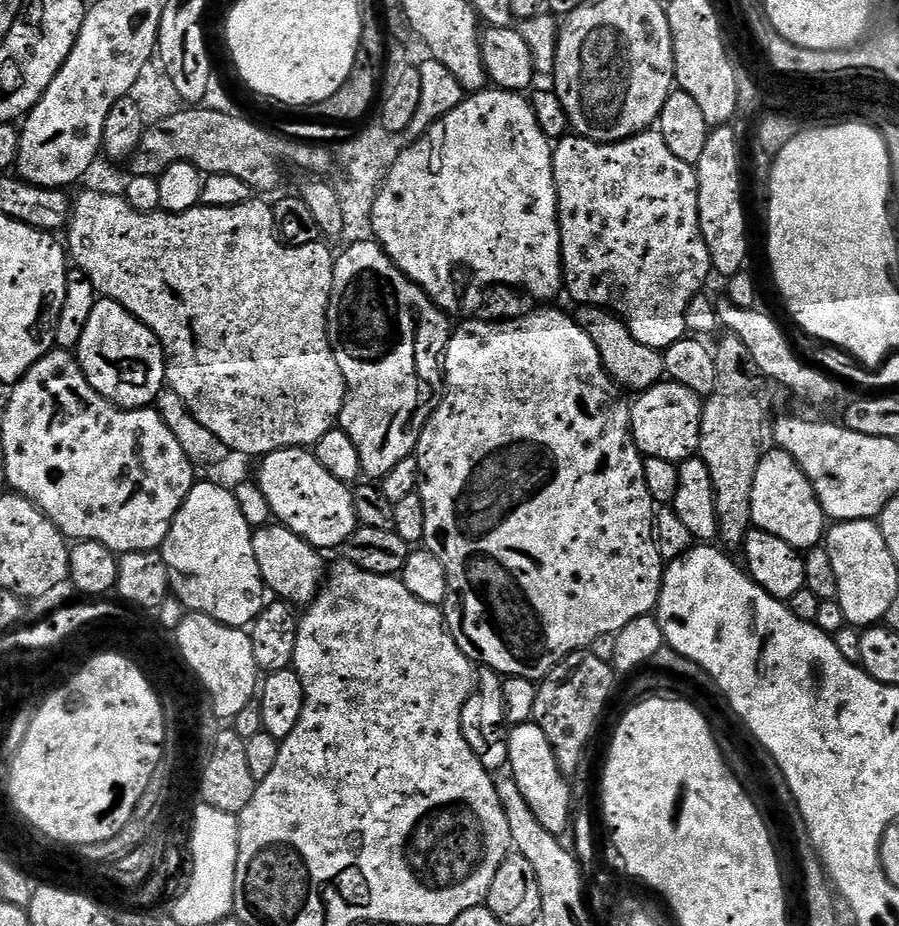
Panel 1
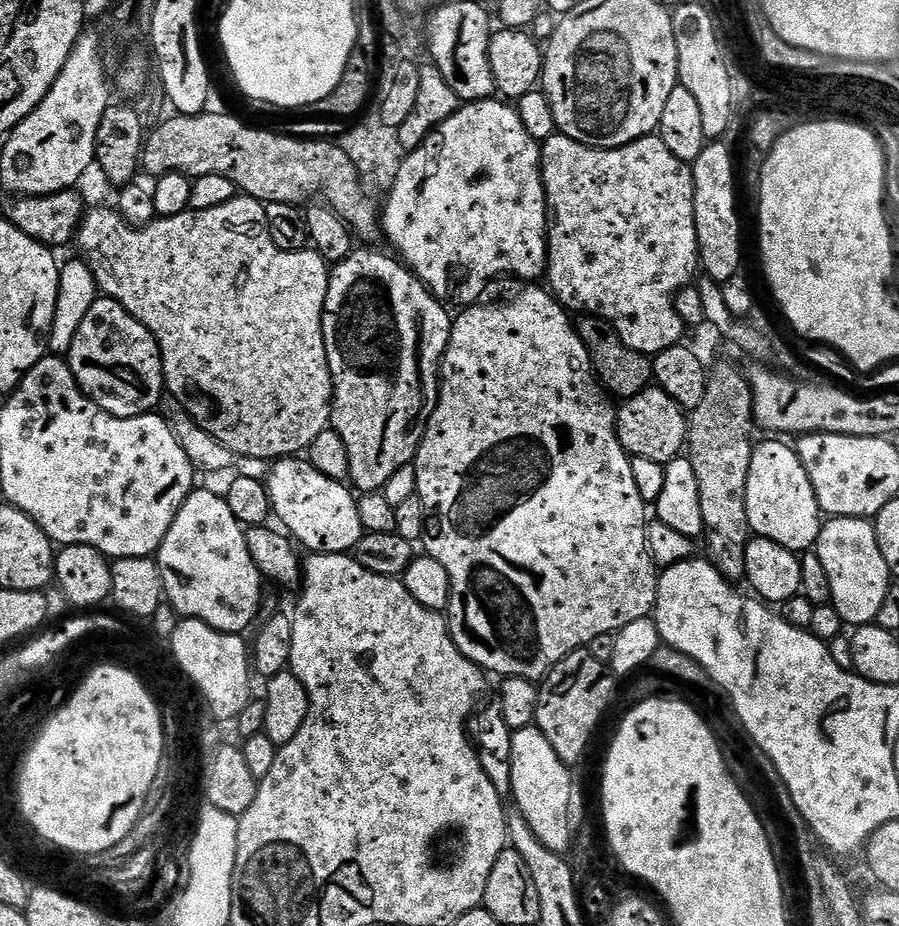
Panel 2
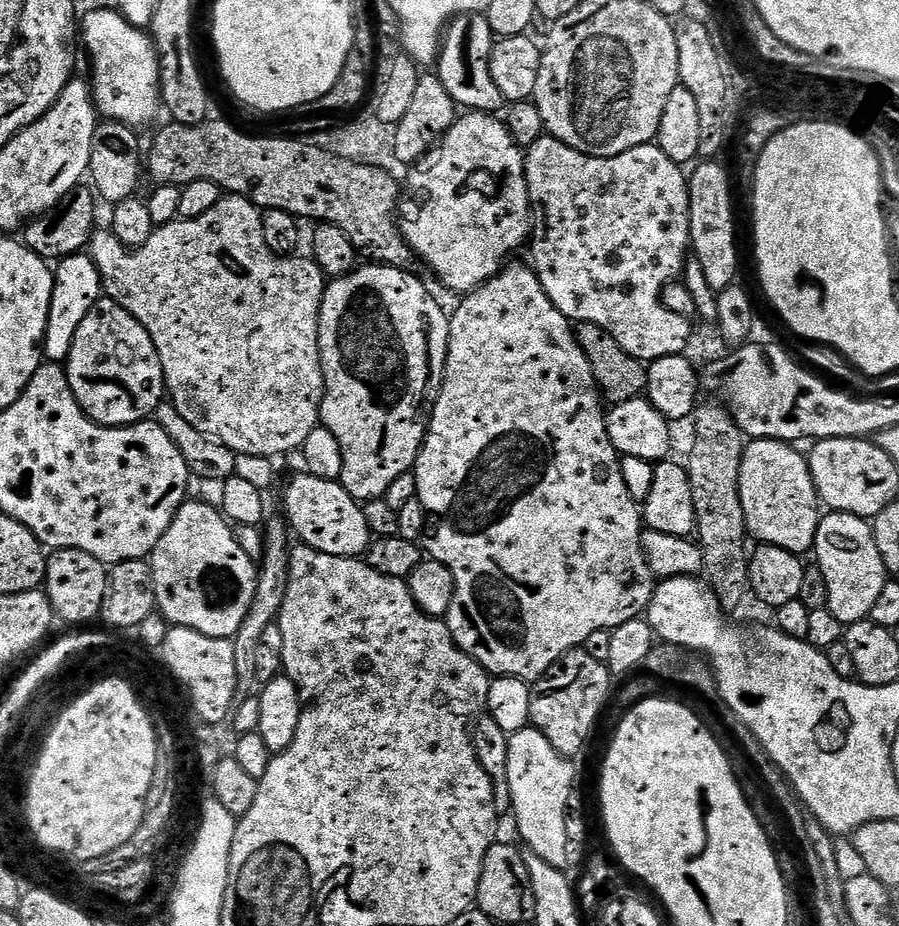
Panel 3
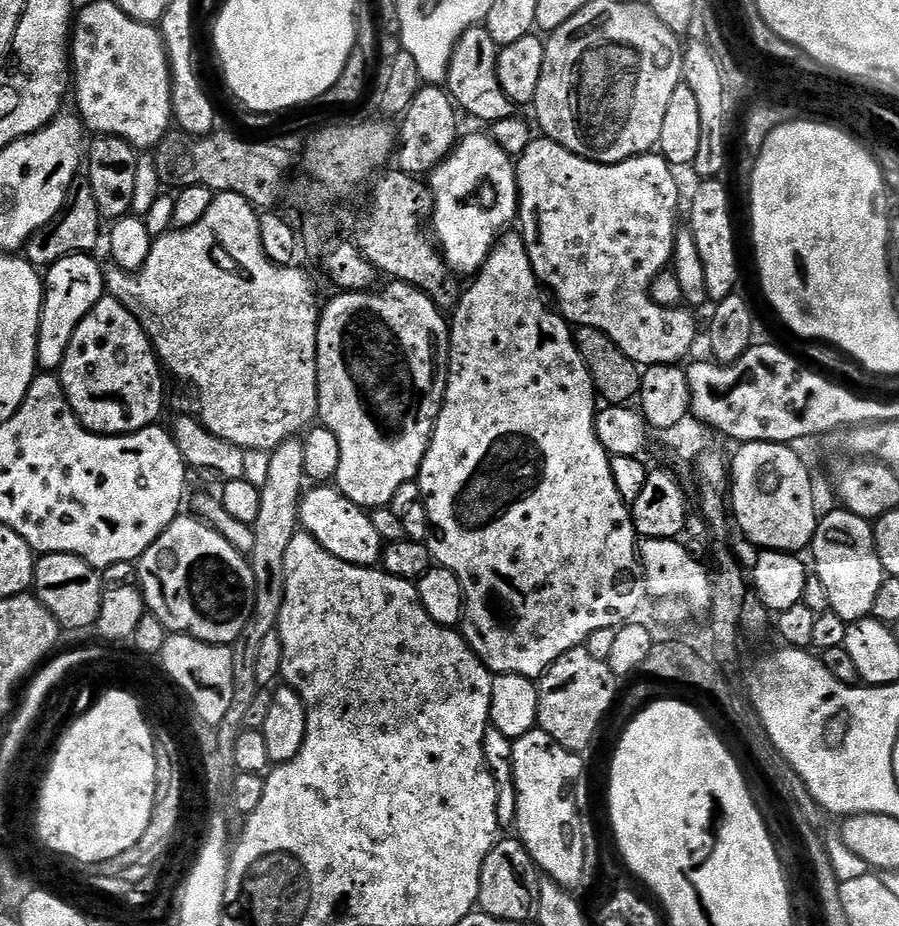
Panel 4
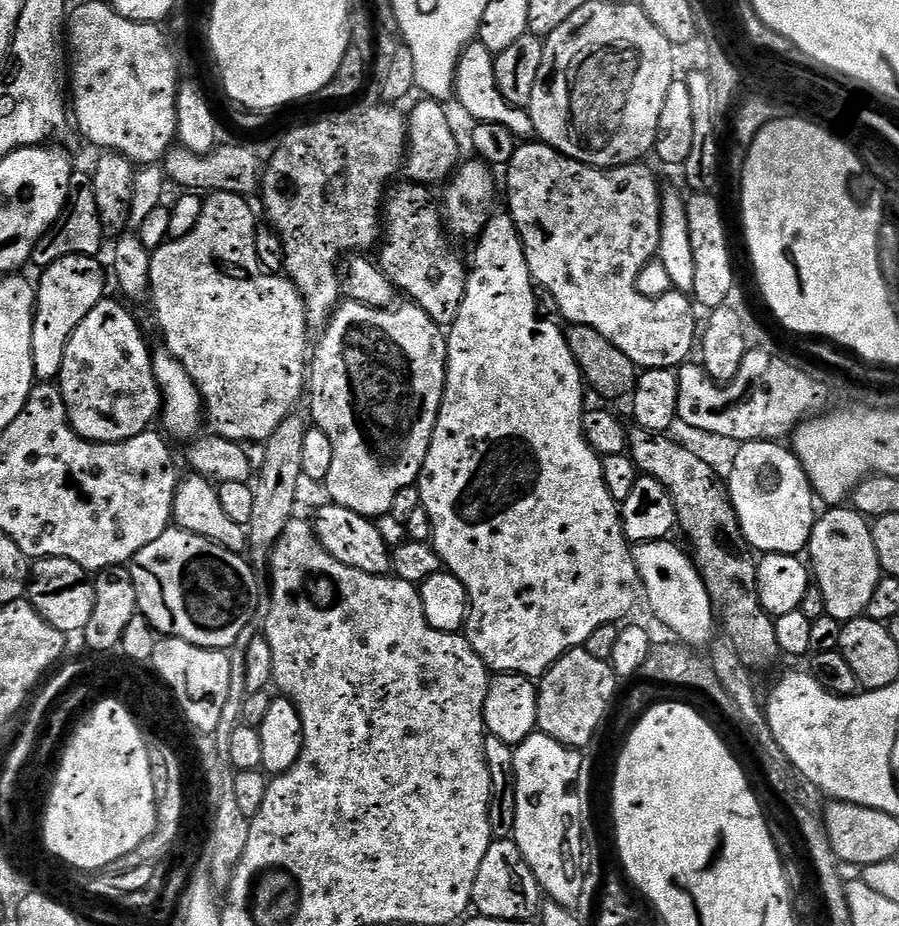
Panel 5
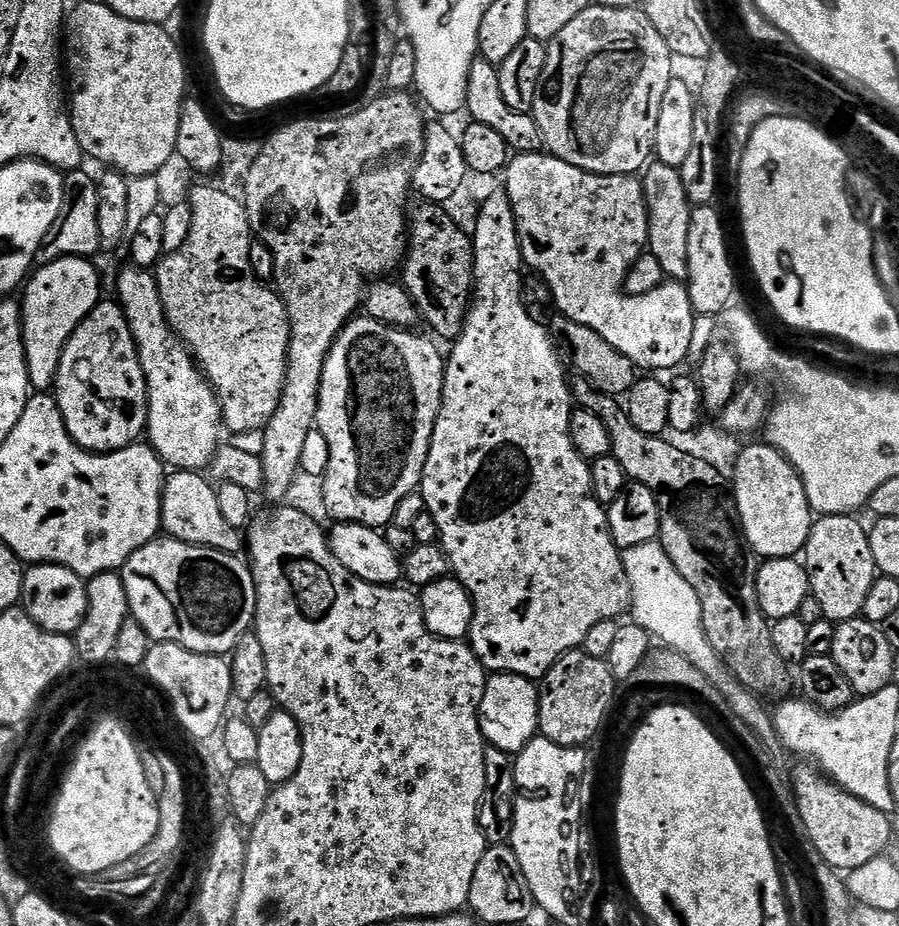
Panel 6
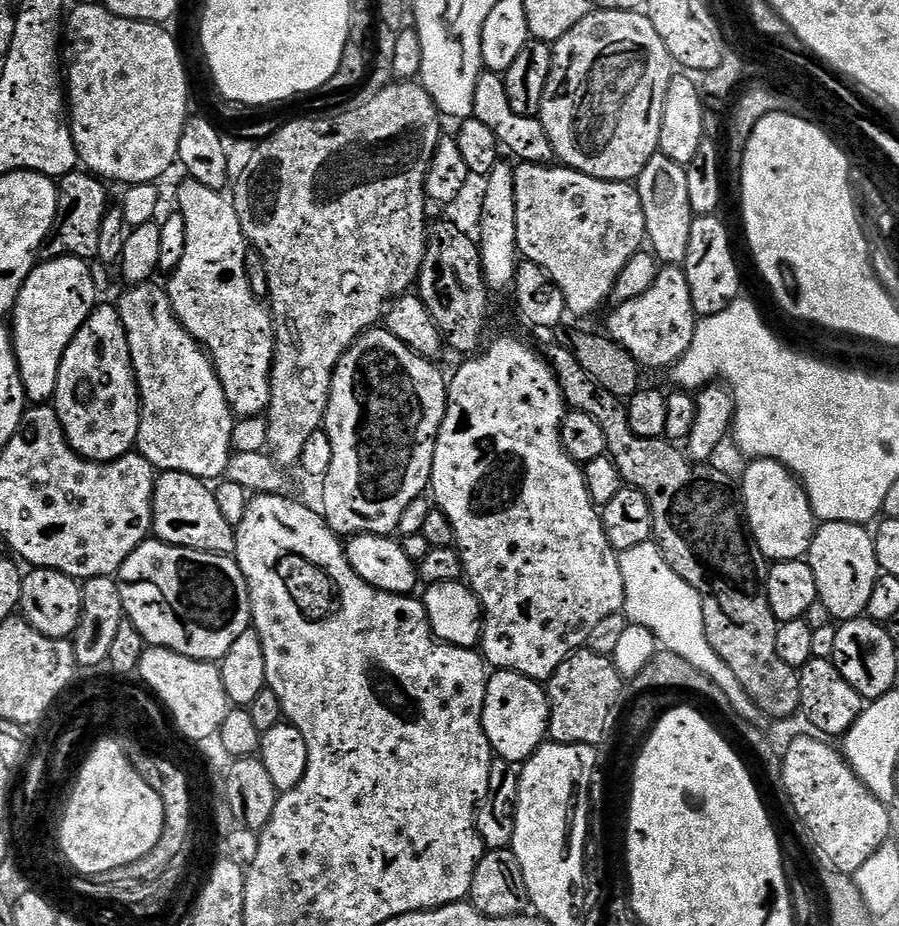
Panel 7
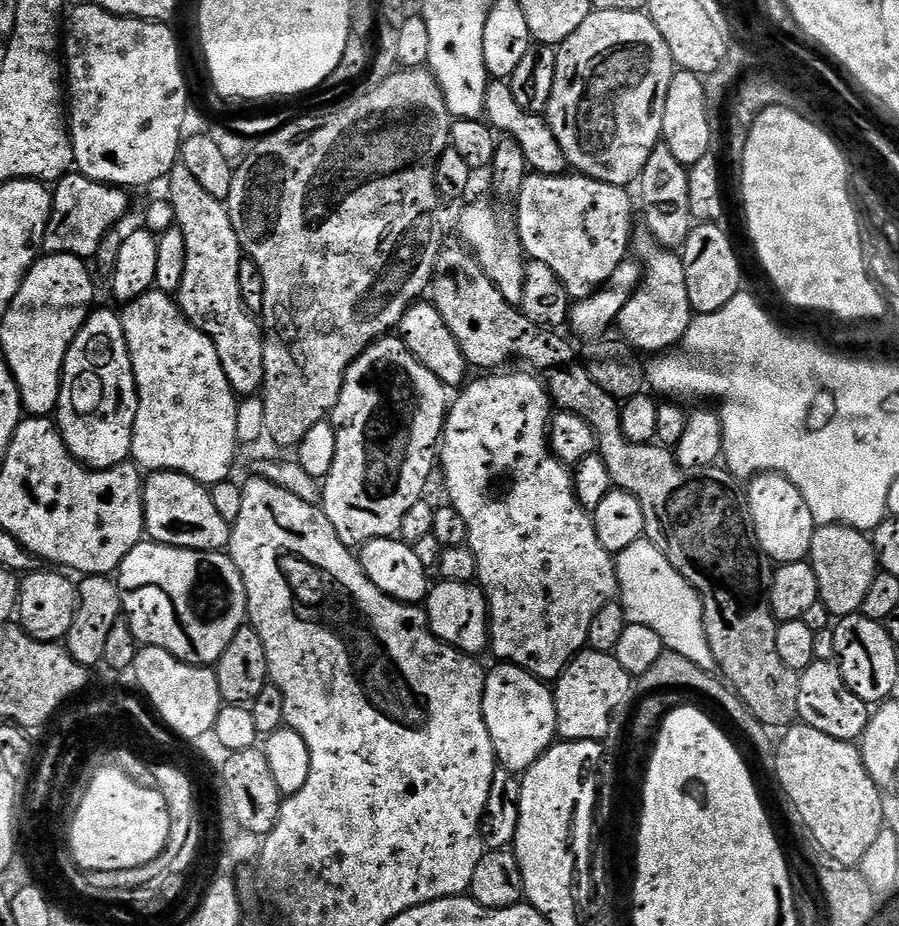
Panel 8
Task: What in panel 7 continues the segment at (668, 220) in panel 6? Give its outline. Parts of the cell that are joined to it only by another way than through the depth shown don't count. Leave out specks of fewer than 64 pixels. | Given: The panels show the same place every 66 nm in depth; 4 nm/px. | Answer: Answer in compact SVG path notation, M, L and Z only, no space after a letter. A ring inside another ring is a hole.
M659 152L651 156L645 170L636 181L643 204L649 247L657 261L666 266L683 265L689 250L690 226L694 213L690 206L686 174L687 169L683 165Z

